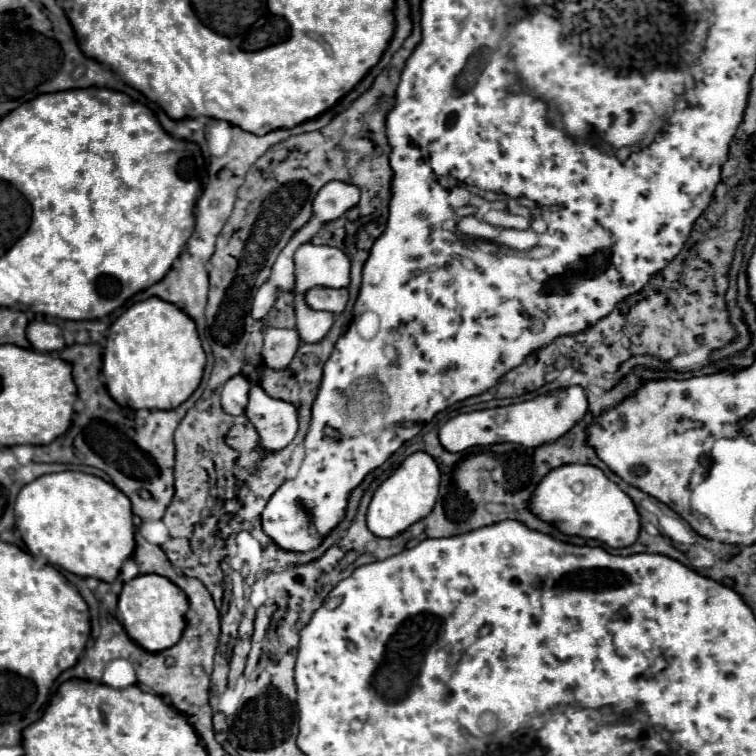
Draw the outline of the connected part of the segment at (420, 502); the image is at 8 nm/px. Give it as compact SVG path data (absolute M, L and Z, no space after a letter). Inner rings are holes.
M417 451L409 455L403 461L403 465L375 491L371 499L367 513L367 527L371 529L371 533L377 537L395 537L413 523L425 519L437 501L439 477L441 477L439 467L429 453Z

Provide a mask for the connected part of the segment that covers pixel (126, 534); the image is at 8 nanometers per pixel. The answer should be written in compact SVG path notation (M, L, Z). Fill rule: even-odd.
M61 471L43 475L27 483L15 501L15 525L33 555L43 555L53 567L61 567L79 577L95 577L105 583L113 583L121 571L125 559L135 551L135 527L131 501L111 483L97 475L87 475L81 471Z

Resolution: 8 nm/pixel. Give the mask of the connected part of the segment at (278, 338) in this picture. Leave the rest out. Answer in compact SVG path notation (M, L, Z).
M271 327L265 329L265 341L263 341L265 365L273 369L289 367L299 343L301 337L295 329L271 329Z

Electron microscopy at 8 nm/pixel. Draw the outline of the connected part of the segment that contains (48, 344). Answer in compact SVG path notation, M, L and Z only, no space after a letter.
M31 321L27 327L27 339L37 351L59 351L65 347L61 327L47 321Z

